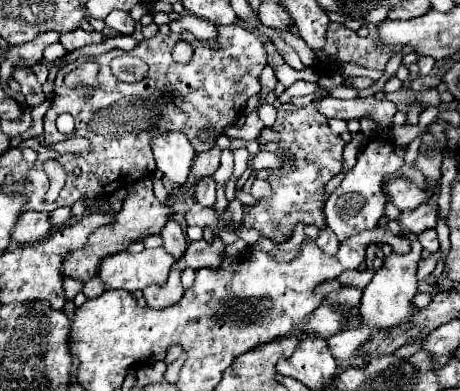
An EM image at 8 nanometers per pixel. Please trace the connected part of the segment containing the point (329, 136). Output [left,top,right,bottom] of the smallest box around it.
[243,102,345,242]

